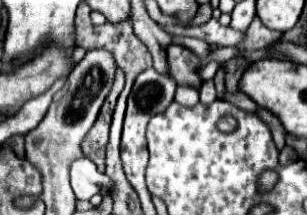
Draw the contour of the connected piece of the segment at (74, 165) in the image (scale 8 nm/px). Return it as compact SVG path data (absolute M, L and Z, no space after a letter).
M88 157L74 159L70 163L70 183L78 199L90 199L100 189L110 189L110 179L96 169Z

